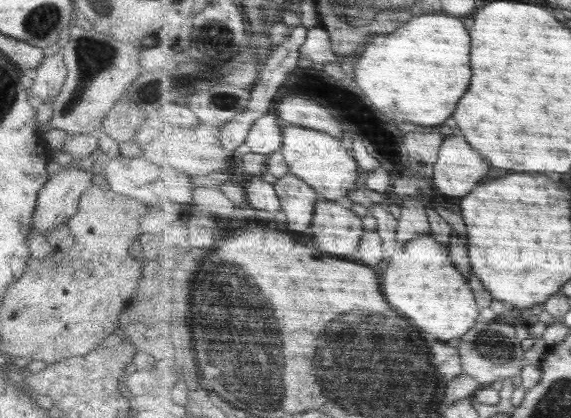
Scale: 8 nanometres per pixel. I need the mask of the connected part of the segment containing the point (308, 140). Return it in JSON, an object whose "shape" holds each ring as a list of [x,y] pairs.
{"shape":[[[290,124],[284,128],[282,153],[291,170],[290,173],[310,183],[323,199],[346,202],[350,191],[362,186],[358,181],[360,171],[358,171],[359,163],[356,157],[344,147],[342,139],[326,131]]]}

